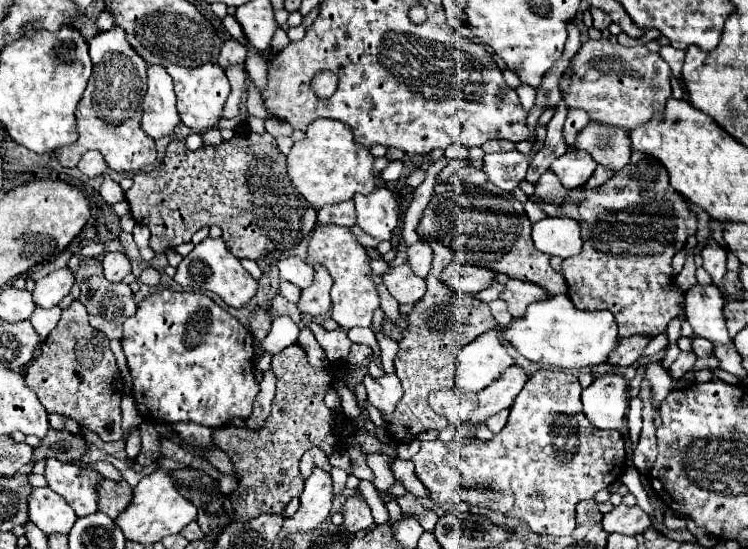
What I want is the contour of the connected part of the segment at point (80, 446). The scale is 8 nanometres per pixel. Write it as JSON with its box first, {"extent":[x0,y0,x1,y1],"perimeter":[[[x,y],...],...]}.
{"extent":[32,431,88,463],"perimeter":[[[48,431],[48,437],[40,441],[40,445],[32,451],[32,461],[42,461],[42,459],[58,459],[62,463],[70,461],[80,461],[88,451],[88,443],[82,435],[74,435],[70,431]]]}

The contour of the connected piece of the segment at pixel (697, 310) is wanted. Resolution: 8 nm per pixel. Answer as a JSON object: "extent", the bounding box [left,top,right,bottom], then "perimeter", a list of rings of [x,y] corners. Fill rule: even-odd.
{"extent":[686,283,732,343],"perimeter":[[[696,283],[686,291],[686,319],[694,333],[712,341],[728,343],[732,341],[722,315],[724,297],[716,285]]]}

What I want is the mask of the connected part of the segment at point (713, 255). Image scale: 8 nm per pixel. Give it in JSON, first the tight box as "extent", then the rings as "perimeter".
{"extent":[700,237,726,283],"perimeter":[[[710,237],[708,243],[704,245],[704,249],[700,251],[700,255],[704,259],[702,267],[712,275],[714,283],[718,283],[726,275],[726,251],[724,251],[724,247]]]}

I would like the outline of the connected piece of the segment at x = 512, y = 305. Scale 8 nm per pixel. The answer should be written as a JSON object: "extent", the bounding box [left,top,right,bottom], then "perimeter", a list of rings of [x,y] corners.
{"extent":[500,279,548,317],"perimeter":[[[510,279],[504,285],[504,291],[500,293],[500,299],[508,303],[508,311],[512,317],[522,317],[530,303],[542,301],[546,297],[548,297],[548,293],[544,289],[540,289],[538,285],[524,283],[518,279]]]}

